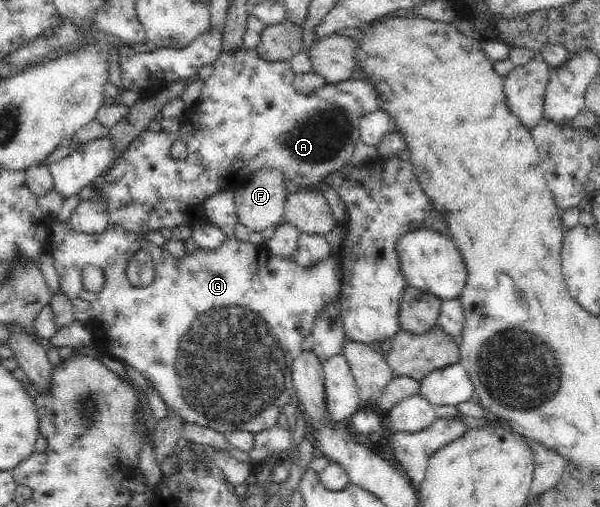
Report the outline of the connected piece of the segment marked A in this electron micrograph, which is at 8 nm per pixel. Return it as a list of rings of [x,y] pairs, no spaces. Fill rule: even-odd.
[[[239,47],[239,51],[235,53],[226,53],[222,51],[219,55],[219,59],[213,63],[213,74],[209,76],[205,82],[205,87],[201,91],[199,101],[192,107],[185,111],[183,118],[181,119],[181,127],[178,132],[166,132],[165,130],[150,131],[145,129],[142,131],[124,151],[123,157],[119,159],[119,163],[115,167],[111,167],[111,171],[108,171],[105,175],[104,186],[102,189],[102,198],[105,200],[105,204],[108,207],[108,214],[110,215],[111,224],[119,224],[123,229],[127,231],[134,231],[136,235],[145,236],[149,231],[163,231],[164,228],[172,230],[174,227],[189,223],[190,227],[193,227],[195,221],[201,221],[203,215],[203,205],[206,199],[217,191],[229,190],[234,191],[239,188],[242,182],[246,181],[248,177],[255,174],[259,169],[271,168],[277,169],[283,172],[283,176],[287,180],[295,181],[297,185],[300,185],[301,189],[309,189],[317,191],[319,188],[319,182],[335,171],[339,171],[345,165],[350,164],[351,157],[355,145],[360,142],[360,121],[364,115],[373,113],[379,108],[379,93],[377,88],[373,84],[367,82],[364,78],[355,79],[349,78],[345,81],[341,81],[333,84],[326,84],[324,87],[315,89],[313,93],[309,95],[303,95],[298,93],[293,87],[294,73],[289,69],[291,63],[289,62],[269,62],[263,57],[259,56],[256,50],[248,49],[247,47]],[[176,139],[182,139],[185,142],[187,151],[189,154],[185,159],[173,159],[171,156],[171,144]]]

